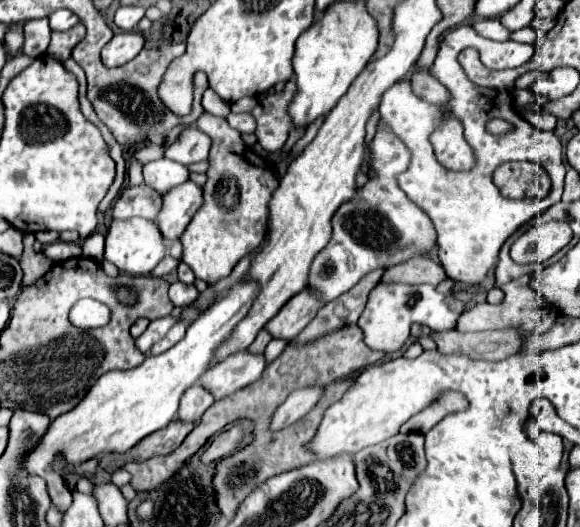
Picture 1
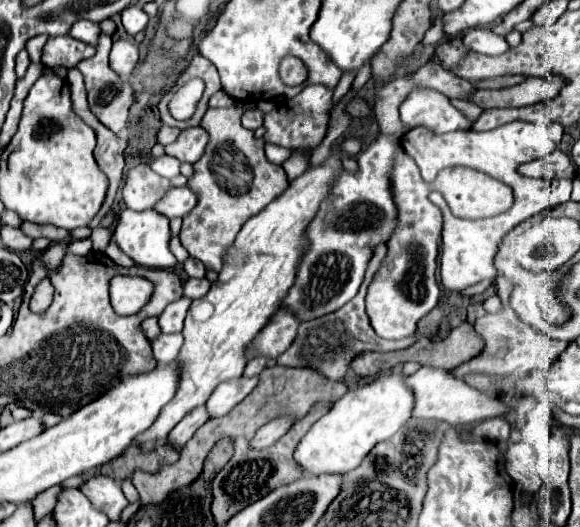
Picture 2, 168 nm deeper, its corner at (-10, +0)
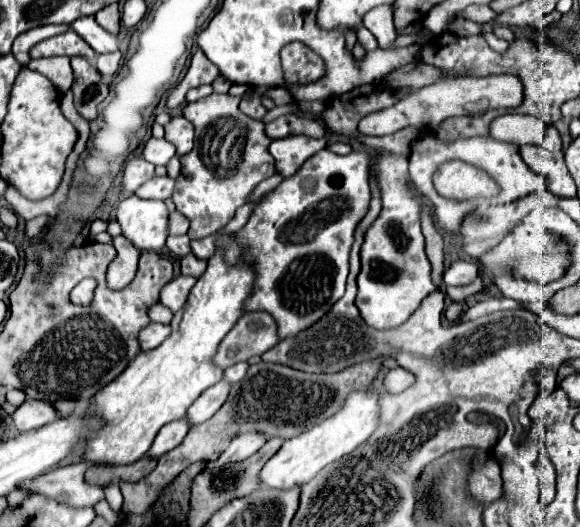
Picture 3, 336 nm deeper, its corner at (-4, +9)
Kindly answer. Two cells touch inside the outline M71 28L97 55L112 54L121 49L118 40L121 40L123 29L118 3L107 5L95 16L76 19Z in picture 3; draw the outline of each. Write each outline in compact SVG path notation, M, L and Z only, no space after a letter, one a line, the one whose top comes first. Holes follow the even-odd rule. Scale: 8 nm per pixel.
M118 3L107 5L107 7L104 7L103 10L100 10L99 13L95 15L95 18L97 23L99 23L107 33L120 37L120 31L123 32L123 29L121 10L119 9Z
M84 16L71 23L71 28L80 35L81 39L96 52L100 54L112 54L121 49L118 45L120 37L110 35L97 23L95 16Z

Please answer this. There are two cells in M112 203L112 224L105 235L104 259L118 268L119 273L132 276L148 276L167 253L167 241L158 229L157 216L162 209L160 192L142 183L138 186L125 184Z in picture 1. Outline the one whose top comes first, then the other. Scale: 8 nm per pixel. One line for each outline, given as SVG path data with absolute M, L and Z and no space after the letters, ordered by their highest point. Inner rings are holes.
M142 183L138 186L125 184L114 203L112 203L113 219L128 220L141 217L157 221L162 209L162 195L160 192Z
M134 217L128 220L113 219L105 235L104 259L118 268L119 273L132 276L148 276L167 253L167 241L158 229L157 221Z

